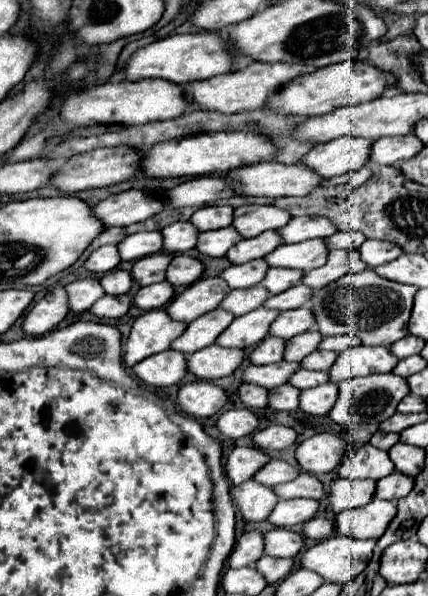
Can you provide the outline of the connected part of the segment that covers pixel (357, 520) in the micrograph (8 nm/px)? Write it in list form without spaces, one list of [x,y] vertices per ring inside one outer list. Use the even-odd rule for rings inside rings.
[[[372,499],[368,505],[342,511],[336,517],[336,529],[352,539],[380,539],[390,525],[390,521],[396,517],[398,507],[394,501],[384,499]]]

